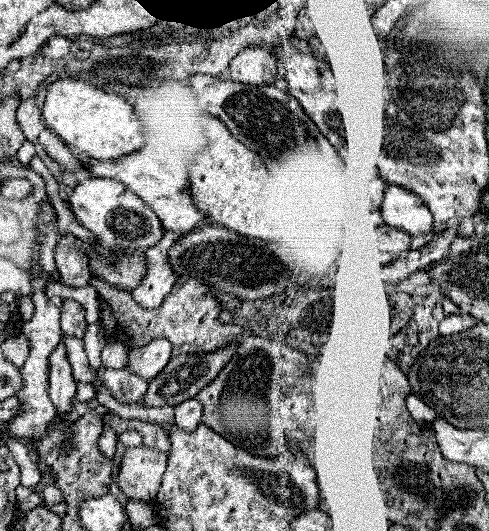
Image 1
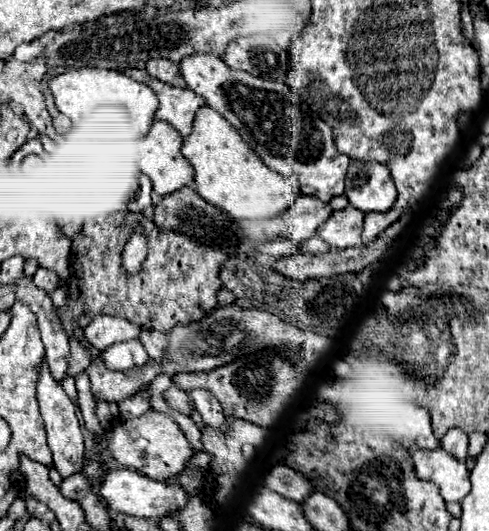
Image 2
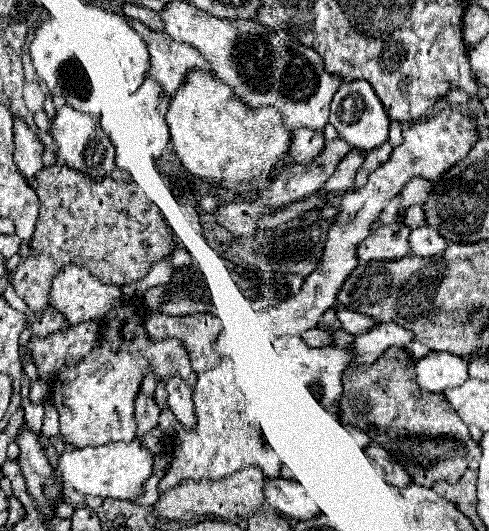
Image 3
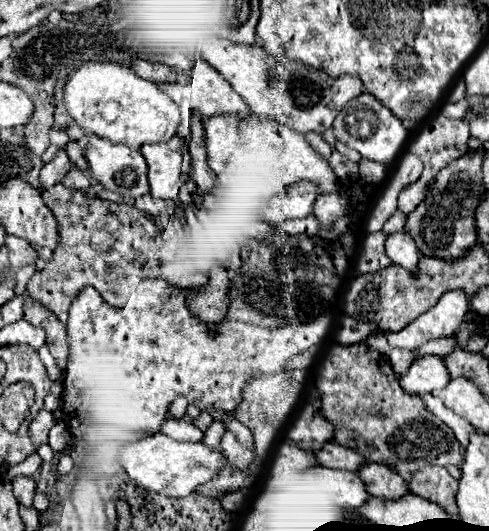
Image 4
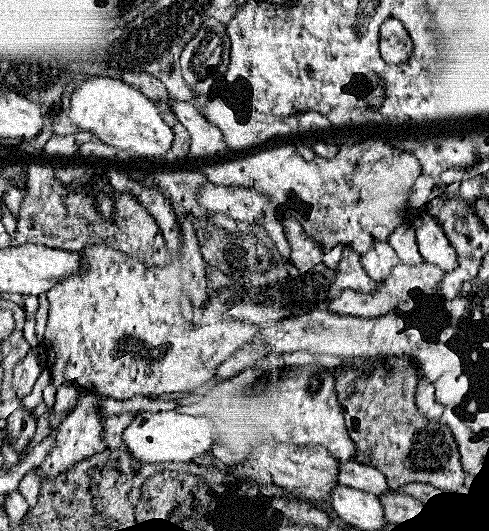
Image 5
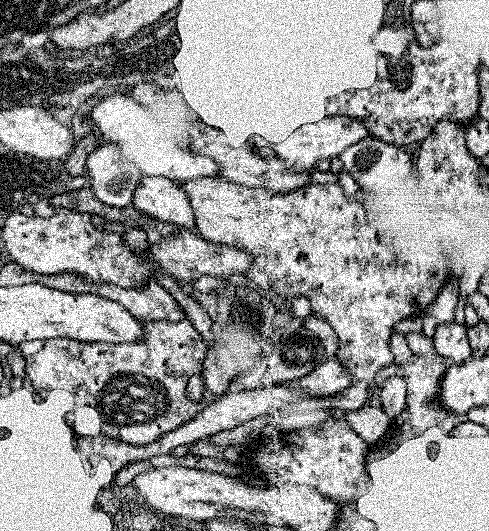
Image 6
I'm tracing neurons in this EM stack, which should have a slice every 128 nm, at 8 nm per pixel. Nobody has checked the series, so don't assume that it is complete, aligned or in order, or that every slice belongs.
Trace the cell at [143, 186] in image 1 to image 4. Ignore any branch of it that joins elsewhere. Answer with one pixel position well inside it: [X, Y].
[165, 162]

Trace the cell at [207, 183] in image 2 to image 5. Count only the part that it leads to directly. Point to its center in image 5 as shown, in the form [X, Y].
[361, 194]

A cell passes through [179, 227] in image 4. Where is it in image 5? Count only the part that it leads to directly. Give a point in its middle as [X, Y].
[64, 221]

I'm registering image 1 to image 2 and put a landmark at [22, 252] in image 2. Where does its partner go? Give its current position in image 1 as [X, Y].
[31, 289]

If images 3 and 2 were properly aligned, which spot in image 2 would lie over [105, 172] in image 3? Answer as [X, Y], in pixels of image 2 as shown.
[142, 202]

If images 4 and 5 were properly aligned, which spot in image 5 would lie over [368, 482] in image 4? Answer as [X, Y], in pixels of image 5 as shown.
[366, 495]

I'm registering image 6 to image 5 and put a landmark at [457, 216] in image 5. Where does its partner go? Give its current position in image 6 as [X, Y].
[463, 302]

